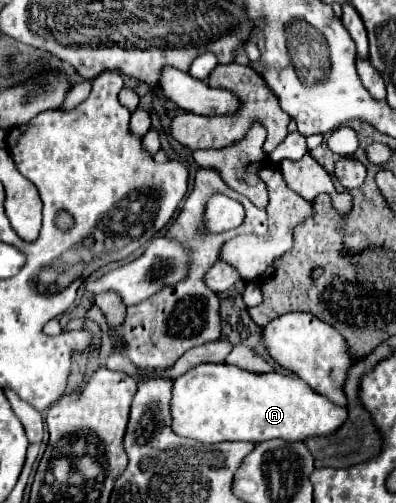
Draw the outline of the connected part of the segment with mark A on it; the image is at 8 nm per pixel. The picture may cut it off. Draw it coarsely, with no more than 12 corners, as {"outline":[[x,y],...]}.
{"outline":[[198,364],[174,380],[172,430],[306,440],[348,418],[302,378]]}

